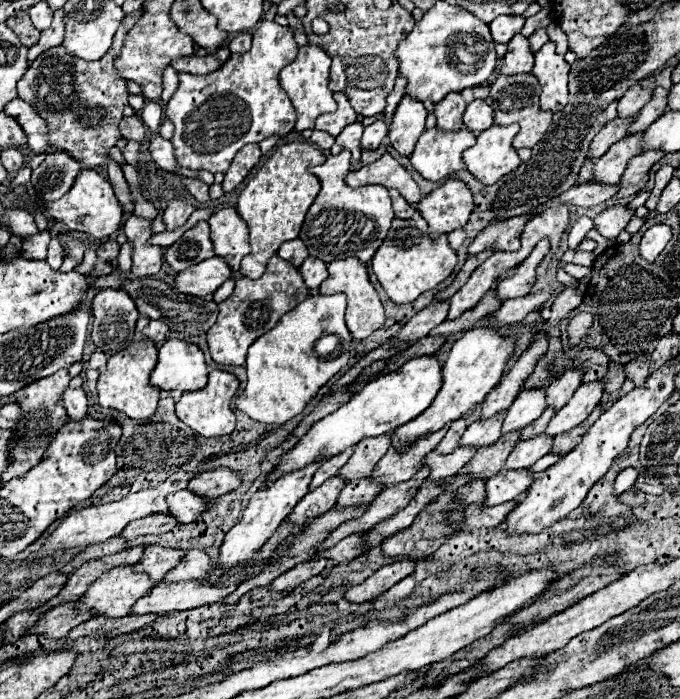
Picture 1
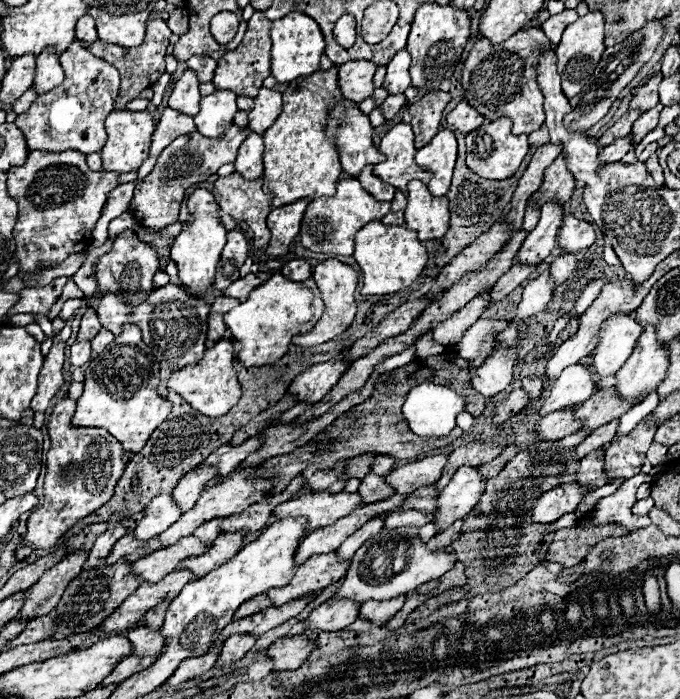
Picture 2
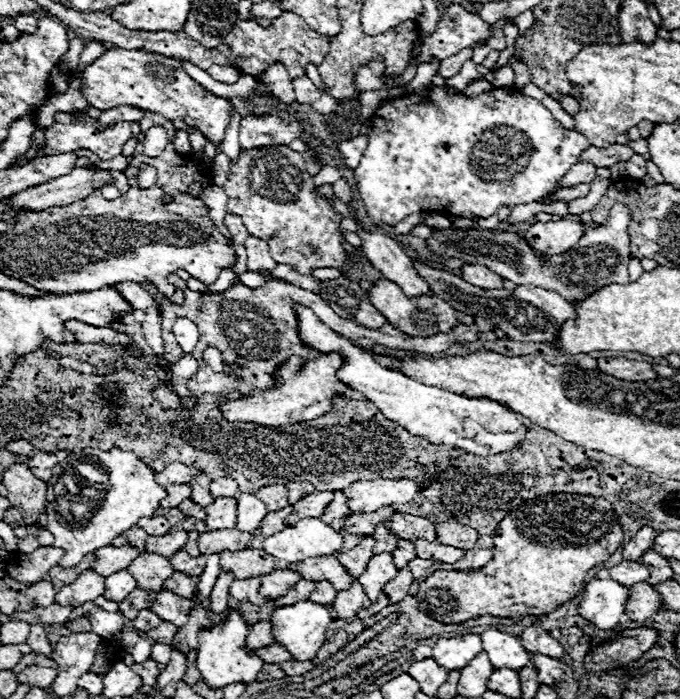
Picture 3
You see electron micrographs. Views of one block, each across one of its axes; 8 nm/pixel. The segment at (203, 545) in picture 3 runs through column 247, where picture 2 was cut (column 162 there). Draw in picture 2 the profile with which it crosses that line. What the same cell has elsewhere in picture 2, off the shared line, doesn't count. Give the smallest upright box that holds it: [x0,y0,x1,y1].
[158,466,270,546]

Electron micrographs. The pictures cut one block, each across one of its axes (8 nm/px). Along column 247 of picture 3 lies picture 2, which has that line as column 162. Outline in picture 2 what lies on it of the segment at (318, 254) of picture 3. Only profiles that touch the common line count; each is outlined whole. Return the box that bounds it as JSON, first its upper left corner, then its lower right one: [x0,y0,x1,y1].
[132,124,248,230]

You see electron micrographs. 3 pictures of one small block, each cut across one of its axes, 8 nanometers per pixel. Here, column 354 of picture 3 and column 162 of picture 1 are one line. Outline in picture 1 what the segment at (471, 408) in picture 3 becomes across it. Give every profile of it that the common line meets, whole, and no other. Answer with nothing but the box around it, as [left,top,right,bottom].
[150,340,208,392]

